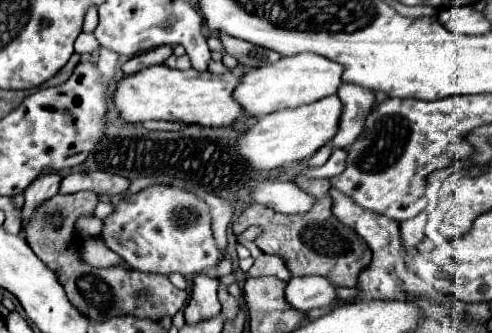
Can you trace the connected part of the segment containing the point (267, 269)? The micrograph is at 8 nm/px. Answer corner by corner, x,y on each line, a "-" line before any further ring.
261,254
255,260
255,264
249,268
247,274
257,276
257,278
259,276
275,276
275,278
279,278
283,282
287,282
291,278
287,268
285,268
285,262
279,256
269,256
269,254

